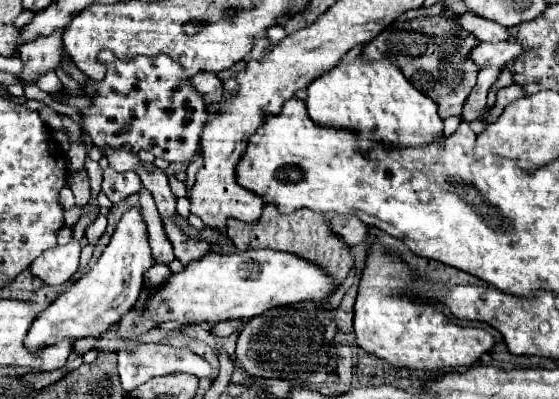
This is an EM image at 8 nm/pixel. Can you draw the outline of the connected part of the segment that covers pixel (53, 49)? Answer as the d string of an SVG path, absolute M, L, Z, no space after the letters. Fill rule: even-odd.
M56 30L52 36L20 46L20 60L24 64L20 74L22 84L34 84L42 74L56 70L62 54L62 32Z

